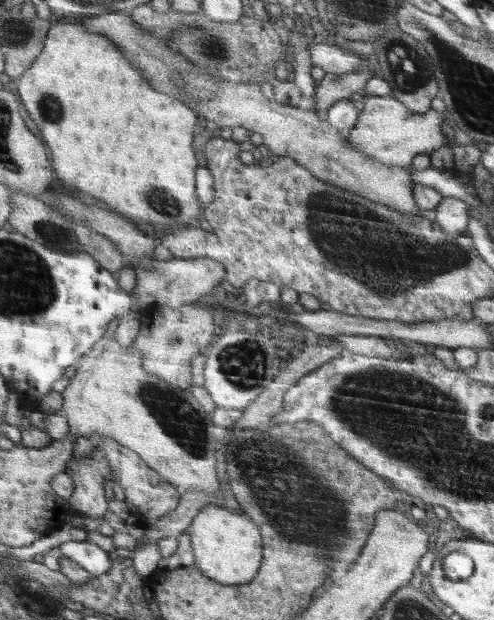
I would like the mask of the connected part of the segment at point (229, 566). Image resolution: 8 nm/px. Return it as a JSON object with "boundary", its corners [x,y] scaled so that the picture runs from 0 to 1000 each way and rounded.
{"boundary":[[[447,815],[405,823],[381,852],[393,890],[389,913],[409,919],[409,926],[425,927],[437,939],[498,944],[520,929],[530,913],[528,855],[518,847],[506,834],[464,826]]]}

